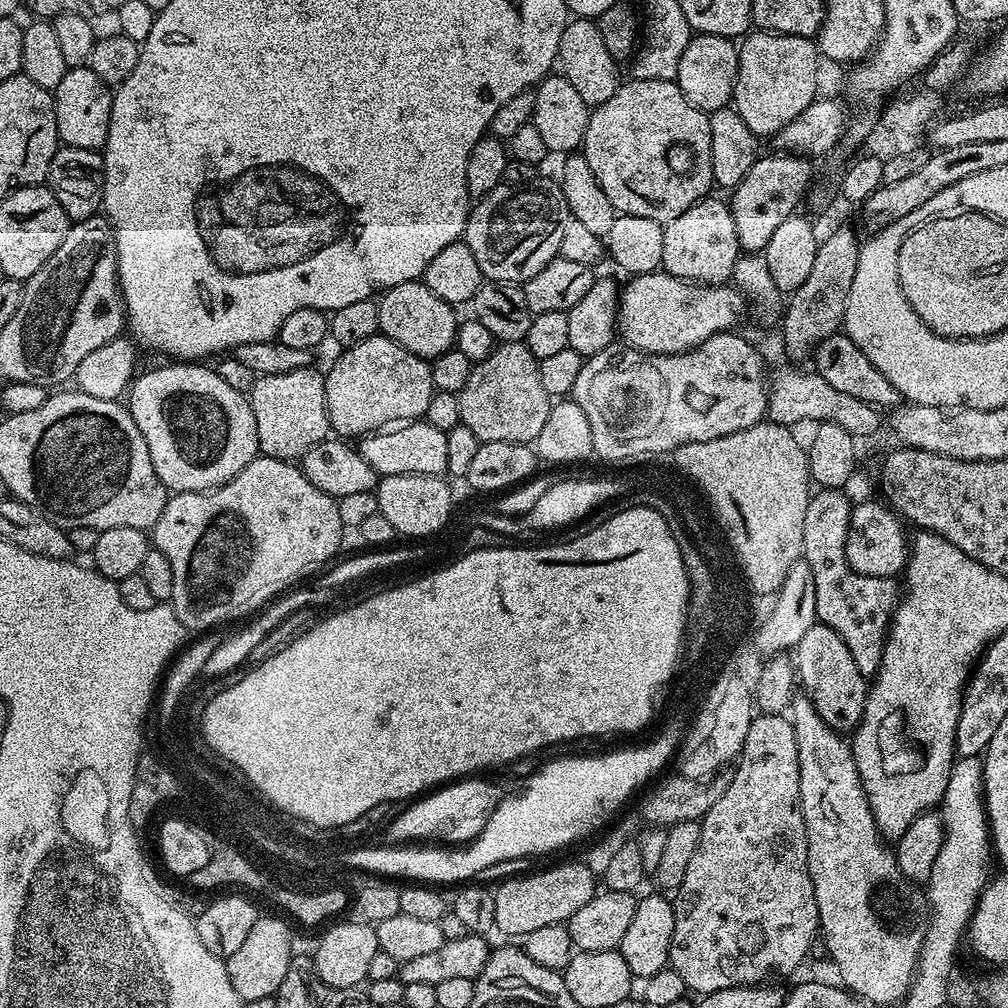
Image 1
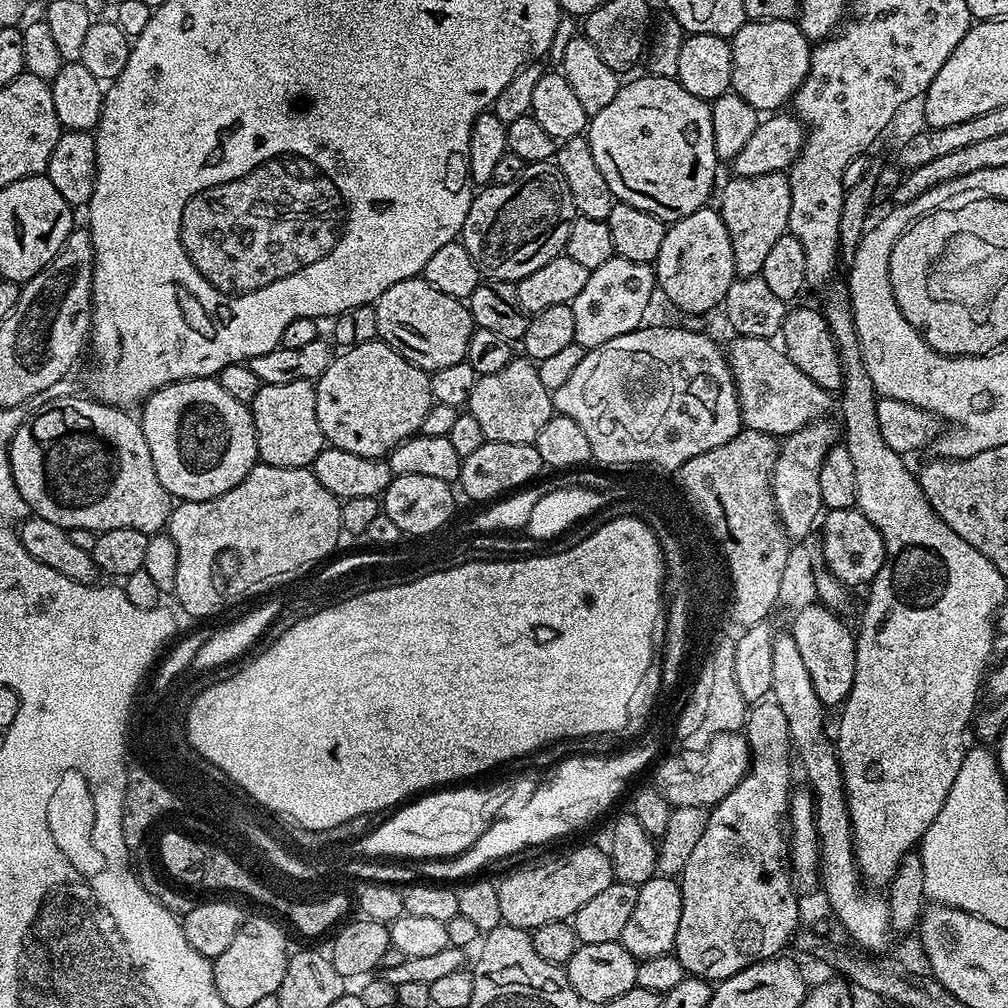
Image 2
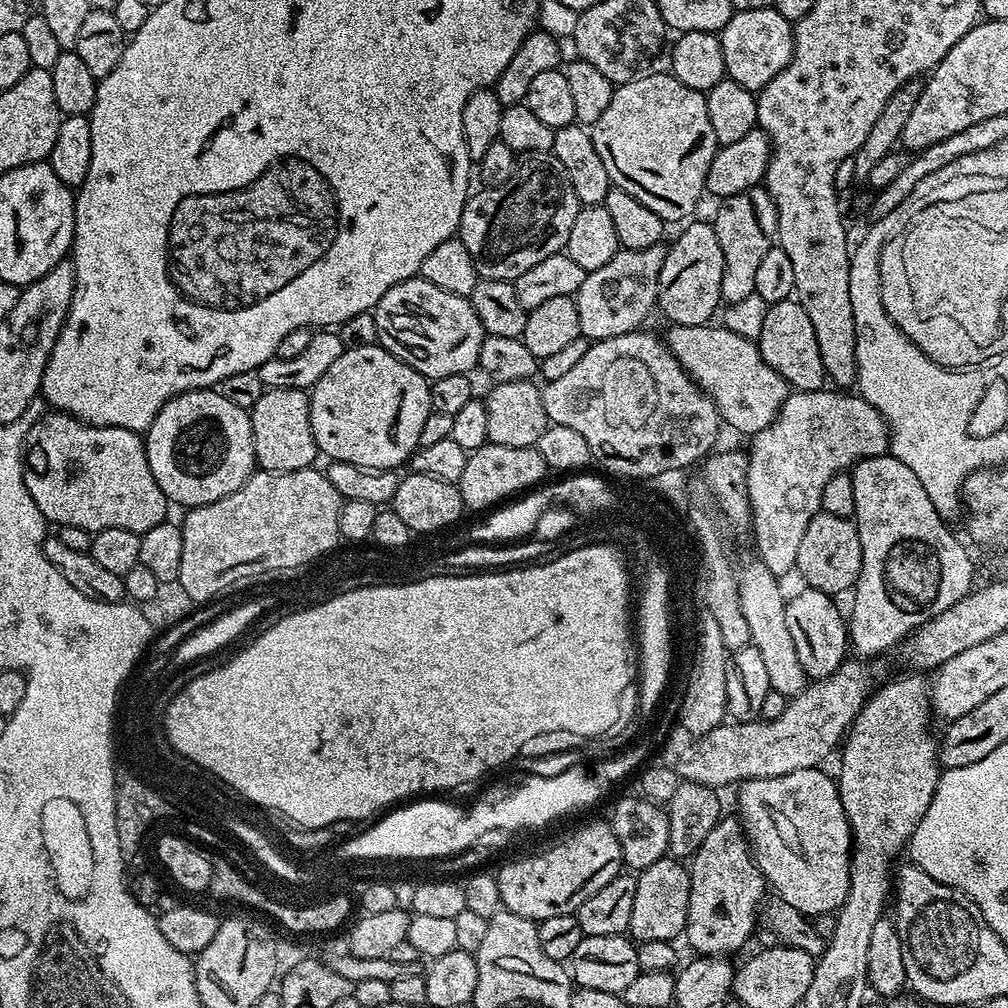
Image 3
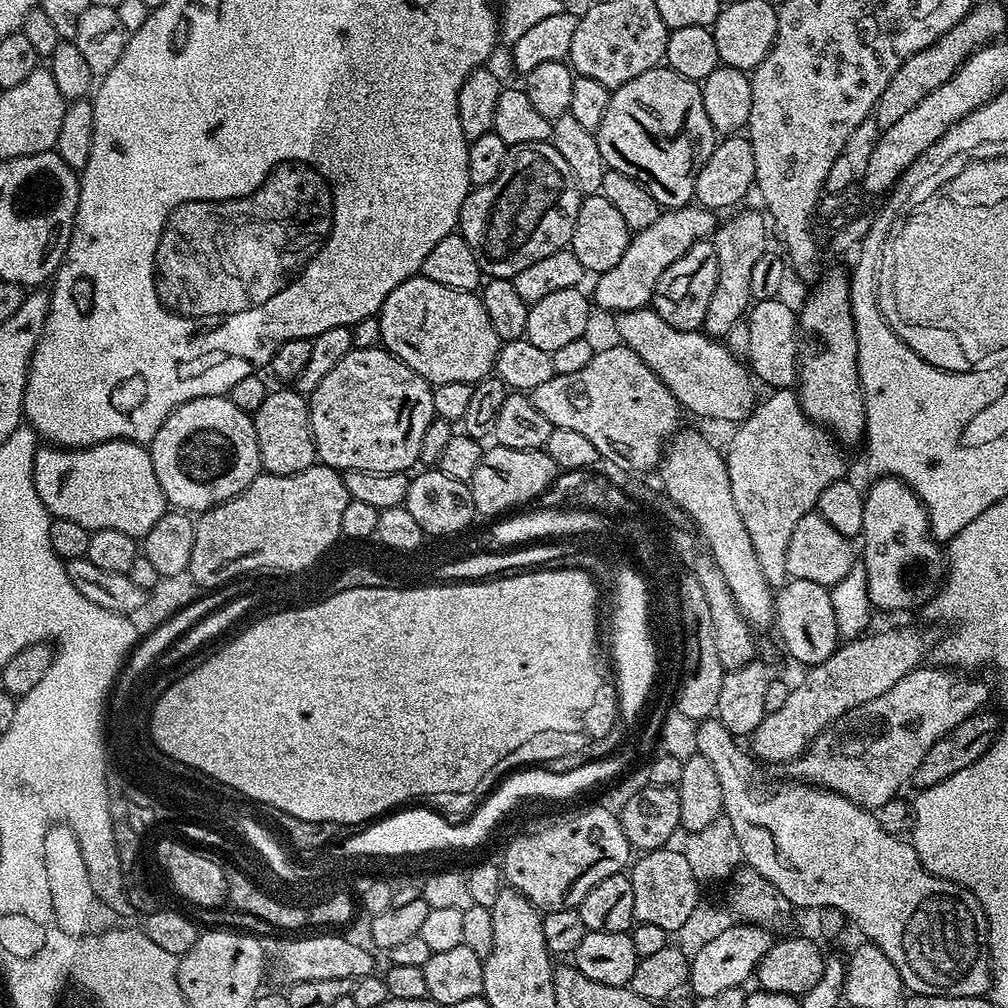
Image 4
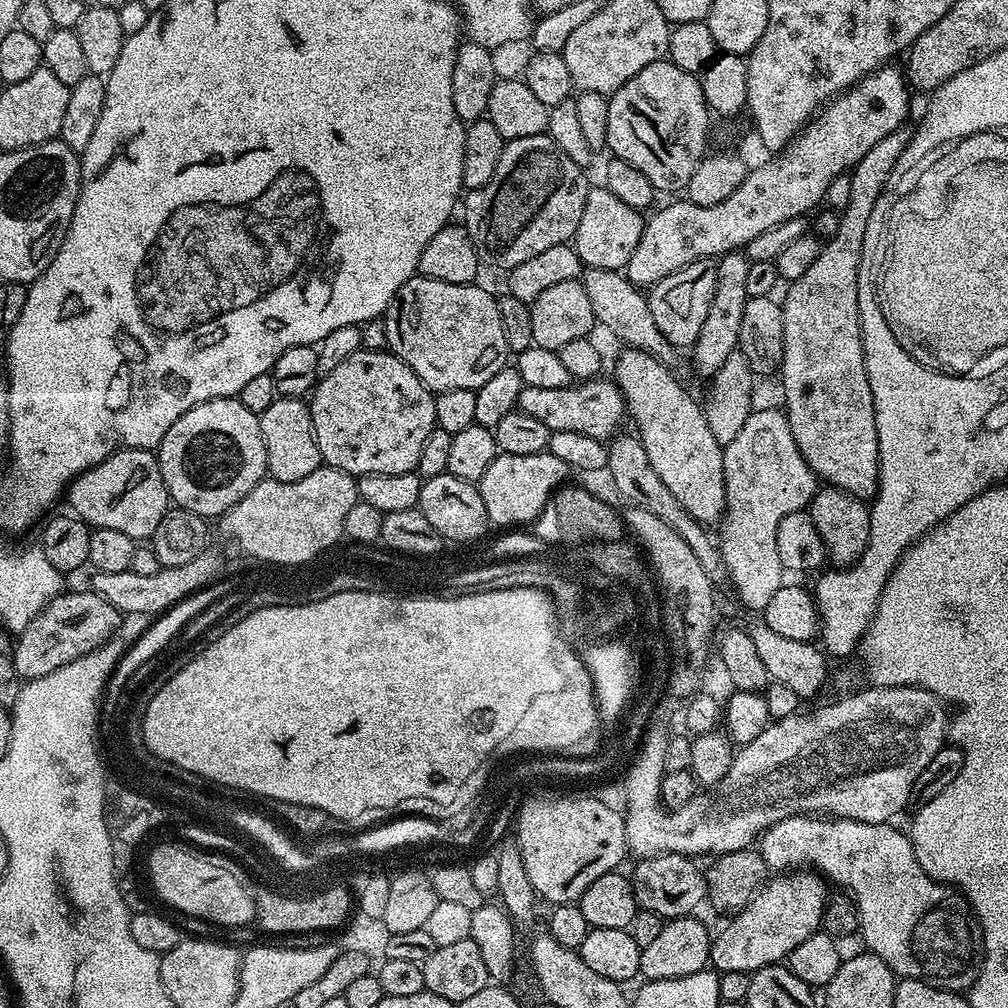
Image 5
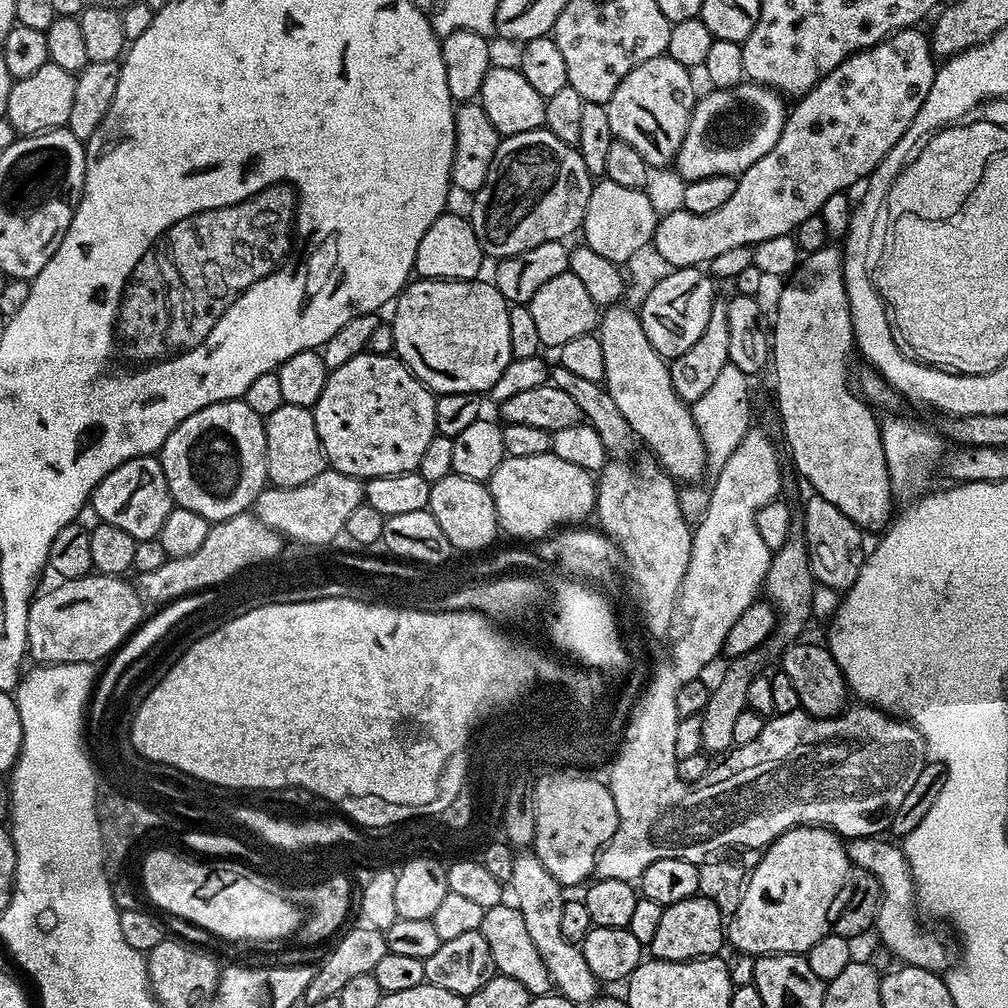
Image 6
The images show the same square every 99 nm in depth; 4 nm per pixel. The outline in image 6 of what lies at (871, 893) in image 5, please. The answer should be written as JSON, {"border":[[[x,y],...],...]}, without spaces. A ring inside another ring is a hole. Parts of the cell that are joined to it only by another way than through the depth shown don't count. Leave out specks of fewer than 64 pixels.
{"border":[[[867,836],[861,840],[851,841],[847,845],[848,856],[853,865],[868,872],[880,884],[882,895],[874,932],[880,935],[881,942],[900,959],[897,961],[913,968],[925,968],[931,972],[943,973],[950,964],[948,948],[930,929],[920,928],[920,920],[916,917],[917,909],[914,907],[916,888],[912,885],[912,875],[908,859],[904,856],[904,849],[899,843],[884,839]]]}

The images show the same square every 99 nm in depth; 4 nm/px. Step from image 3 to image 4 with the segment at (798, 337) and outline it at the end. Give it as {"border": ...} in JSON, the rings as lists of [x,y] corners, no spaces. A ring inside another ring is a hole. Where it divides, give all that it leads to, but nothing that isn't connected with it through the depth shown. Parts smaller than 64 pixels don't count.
{"border":[[[758,300],[746,313],[750,326],[750,350],[746,357],[747,367],[757,381],[769,384],[769,389],[792,388],[798,380],[798,312],[784,301]]]}

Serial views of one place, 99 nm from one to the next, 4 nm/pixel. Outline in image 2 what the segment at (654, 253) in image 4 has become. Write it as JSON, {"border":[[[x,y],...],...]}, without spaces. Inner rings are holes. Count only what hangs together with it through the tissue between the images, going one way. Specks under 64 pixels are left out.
{"border":[[[613,255],[602,266],[591,269],[578,298],[571,302],[574,314],[574,342],[585,350],[602,346],[610,338],[622,338],[645,323],[652,291],[657,291],[656,270],[653,265],[630,262],[630,258]]]}

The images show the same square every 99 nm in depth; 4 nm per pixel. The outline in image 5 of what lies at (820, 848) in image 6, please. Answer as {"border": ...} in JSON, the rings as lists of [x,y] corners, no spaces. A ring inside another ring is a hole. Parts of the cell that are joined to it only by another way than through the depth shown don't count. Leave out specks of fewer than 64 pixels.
{"border":[[[793,870],[787,874],[773,875],[751,902],[731,917],[720,933],[712,936],[711,967],[717,973],[751,974],[771,964],[787,961],[794,946],[806,942],[810,934],[821,931],[824,906],[830,895],[829,889],[824,887],[825,881],[812,870]]]}

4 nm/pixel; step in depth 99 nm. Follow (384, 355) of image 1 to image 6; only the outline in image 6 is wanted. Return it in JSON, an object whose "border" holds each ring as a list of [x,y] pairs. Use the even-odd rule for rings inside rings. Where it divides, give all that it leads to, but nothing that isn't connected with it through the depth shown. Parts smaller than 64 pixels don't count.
{"border":[[[362,351],[350,362],[331,369],[328,381],[312,409],[318,426],[318,438],[324,447],[327,463],[342,474],[357,478],[389,476],[403,472],[415,472],[426,454],[426,446],[437,436],[436,396],[395,355],[374,354]]]}

